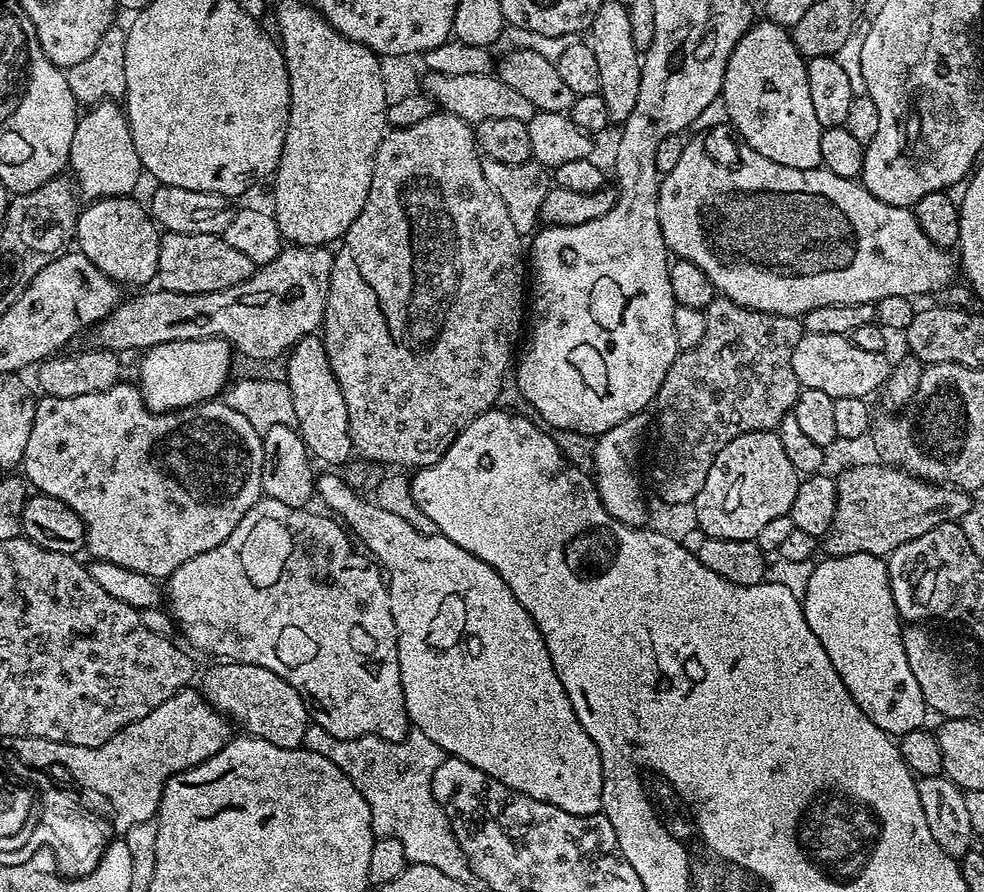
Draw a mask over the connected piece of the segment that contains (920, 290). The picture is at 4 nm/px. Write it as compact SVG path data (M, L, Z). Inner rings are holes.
M724 126L711 128L709 132L695 133L691 138L693 140L689 139L687 143L685 143L684 149L682 150L682 158L678 158L678 163L674 165L674 170L663 173L662 179L659 181L657 208L658 218L660 219L660 229L664 235L664 241L668 243L669 253L671 253L673 257L694 262L694 266L698 266L698 270L702 270L702 274L706 274L706 278L710 278L710 282L715 286L717 293L724 295L726 298L730 298L736 304L741 304L747 308L753 308L759 312L773 312L774 314L800 318L803 317L805 312L818 310L818 306L834 306L835 304L875 304L876 301L882 298L890 298L891 296L907 296L909 298L924 296L927 292L936 292L939 288L946 287L947 284L951 282L952 275L958 272L957 265L954 263L953 253L939 248L937 244L930 242L930 238L926 238L926 234L922 234L922 226L918 226L916 213L912 208L890 206L886 202L874 198L874 194L870 194L870 190L866 190L859 179L851 180L850 178L838 178L838 174L834 174L830 169L823 166L818 168L795 168L794 166L782 166L778 162L770 162L770 158L762 158L762 154L758 154L758 150L754 150L749 144L744 143L743 140L737 138Z

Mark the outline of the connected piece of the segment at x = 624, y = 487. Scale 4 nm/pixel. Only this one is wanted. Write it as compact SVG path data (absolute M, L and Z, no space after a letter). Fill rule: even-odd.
M631 416L629 420L623 420L618 426L602 433L595 441L590 465L590 472L596 481L596 489L605 510L615 520L633 526L643 525L648 518L646 493L644 494L640 476L636 473L636 459L640 456L640 422L640 416Z

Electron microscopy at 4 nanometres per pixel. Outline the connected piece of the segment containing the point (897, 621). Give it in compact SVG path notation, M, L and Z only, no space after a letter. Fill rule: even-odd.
M850 554L849 556L824 558L824 561L819 561L819 563L815 565L813 574L810 575L810 582L806 587L806 594L802 603L804 605L804 613L806 614L806 622L810 626L810 630L814 630L818 642L822 642L826 654L830 654L830 662L834 662L834 670L838 670L842 682L846 686L846 690L850 690L854 702L867 714L870 722L874 722L874 726L878 726L893 738L905 736L907 732L913 732L914 730L925 727L926 721L924 721L924 715L929 715L930 709L928 705L924 703L922 686L918 686L918 678L914 678L914 670L910 668L910 662L906 656L904 637L902 635L902 617L898 606L894 606L894 594L890 590L887 563L885 563L881 557L871 556L870 554Z

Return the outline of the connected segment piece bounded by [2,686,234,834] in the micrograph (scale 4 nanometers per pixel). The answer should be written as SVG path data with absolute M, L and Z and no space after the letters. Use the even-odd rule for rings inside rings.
M192 686L183 688L169 700L162 702L158 710L150 710L146 718L126 726L118 734L114 734L114 738L102 742L102 746L97 748L70 746L66 742L50 742L50 738L33 736L5 736L2 744L10 755L17 756L24 763L21 765L25 769L48 770L44 768L50 767L51 764L65 768L82 787L89 788L94 795L101 796L108 803L108 808L112 811L112 824L117 828L117 833L123 834L126 830L130 830L130 826L138 826L138 822L153 819L160 811L160 799L170 777L206 762L233 739L233 725L216 709L211 708L203 695L197 689L195 692L194 689L195 687Z

